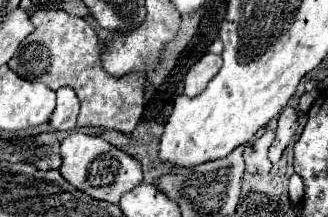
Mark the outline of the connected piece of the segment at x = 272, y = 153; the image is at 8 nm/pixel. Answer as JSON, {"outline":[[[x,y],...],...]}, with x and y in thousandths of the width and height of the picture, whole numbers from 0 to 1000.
{"outline":[[[872,493],[872,502],[854,521],[854,539],[848,539],[841,641],[835,641],[835,659],[823,668],[823,696],[817,696],[817,733],[823,733],[829,751],[848,751],[848,742],[854,742],[872,668],[884,659],[890,622],[902,613],[902,594],[909,594],[909,530],[902,530],[902,512],[896,512],[890,493]]]}

